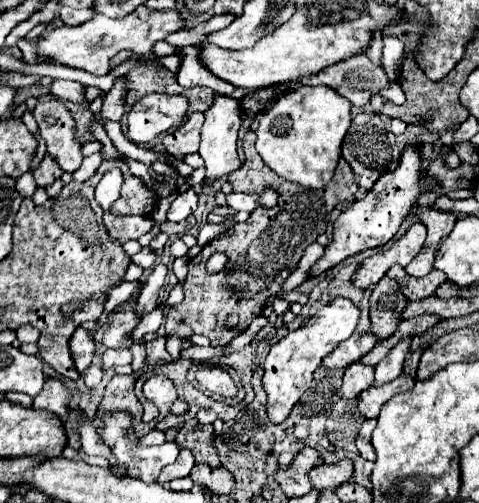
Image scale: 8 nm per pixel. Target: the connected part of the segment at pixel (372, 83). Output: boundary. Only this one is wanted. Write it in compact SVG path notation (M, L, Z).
M354 55L316 75L300 79L302 85L326 85L346 97L352 105L362 107L372 95L380 93L390 85L390 79L382 69L378 69L366 55Z

